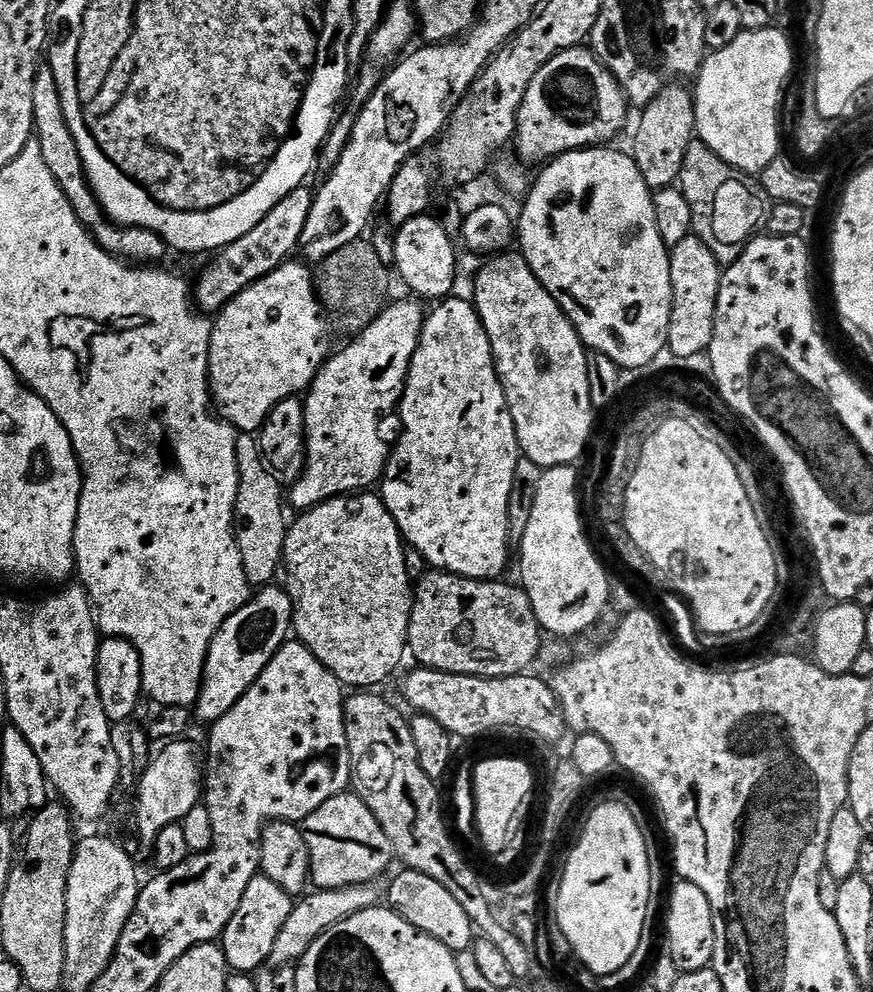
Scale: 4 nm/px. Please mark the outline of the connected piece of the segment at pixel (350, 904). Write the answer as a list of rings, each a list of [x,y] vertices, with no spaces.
[[[373,883],[355,884],[352,887],[317,889],[302,896],[292,905],[290,918],[286,918],[286,922],[274,942],[274,950],[270,950],[267,967],[277,970],[288,965],[295,965],[306,954],[306,950],[310,950],[310,946],[314,946],[316,939],[326,930],[330,930],[330,926],[334,926],[364,909],[375,907],[382,898],[381,889],[379,892],[376,887],[378,886]]]

